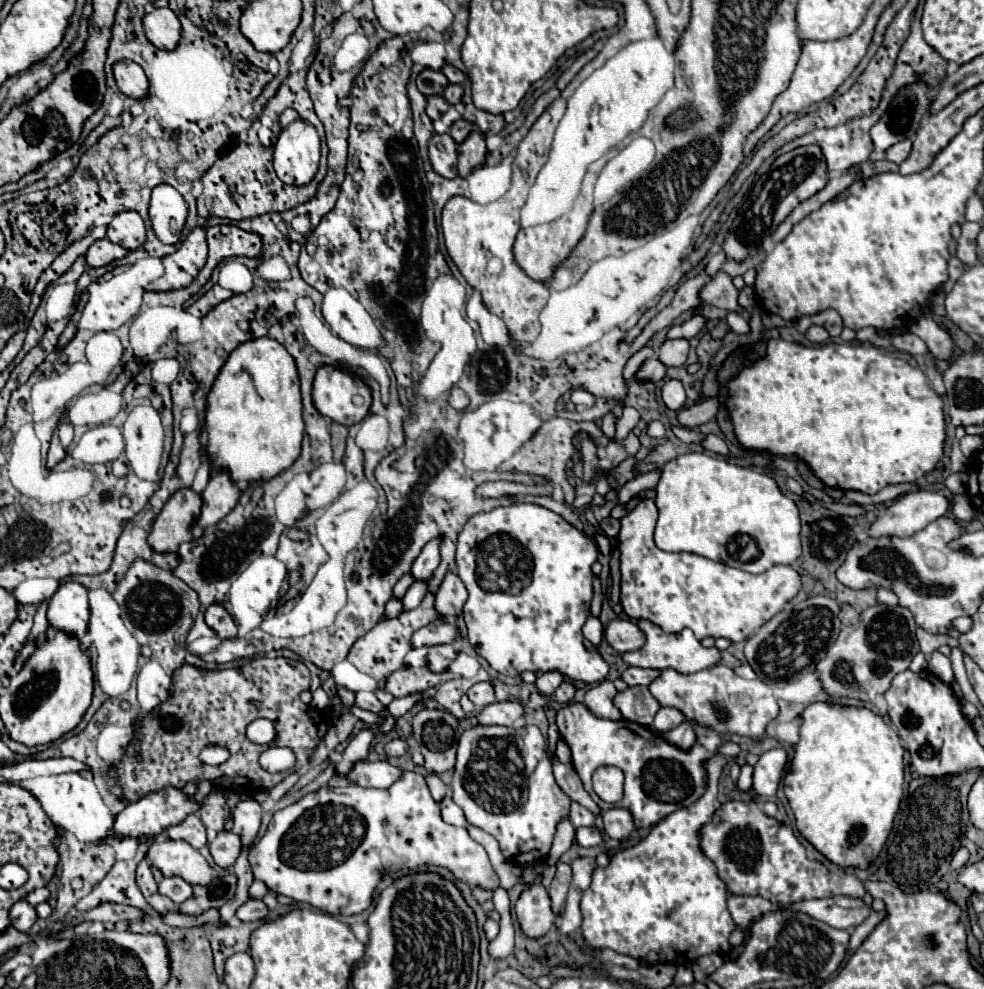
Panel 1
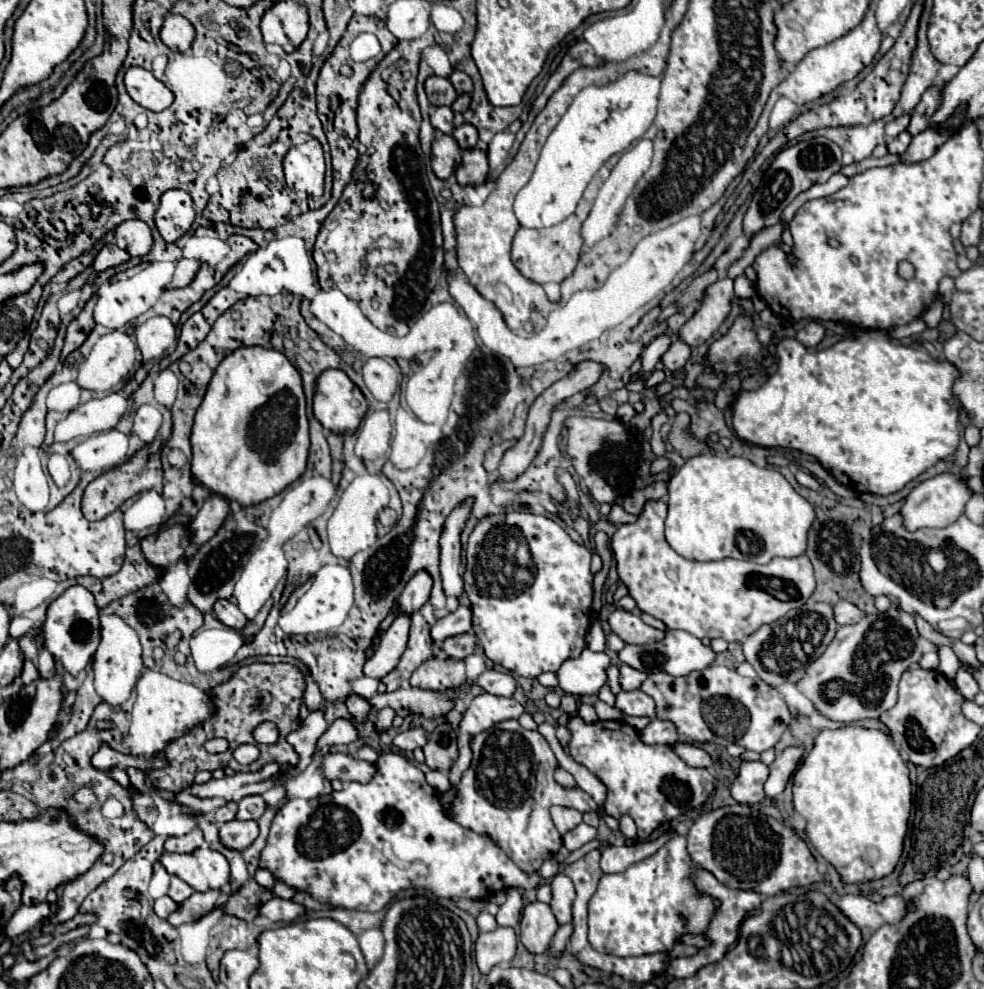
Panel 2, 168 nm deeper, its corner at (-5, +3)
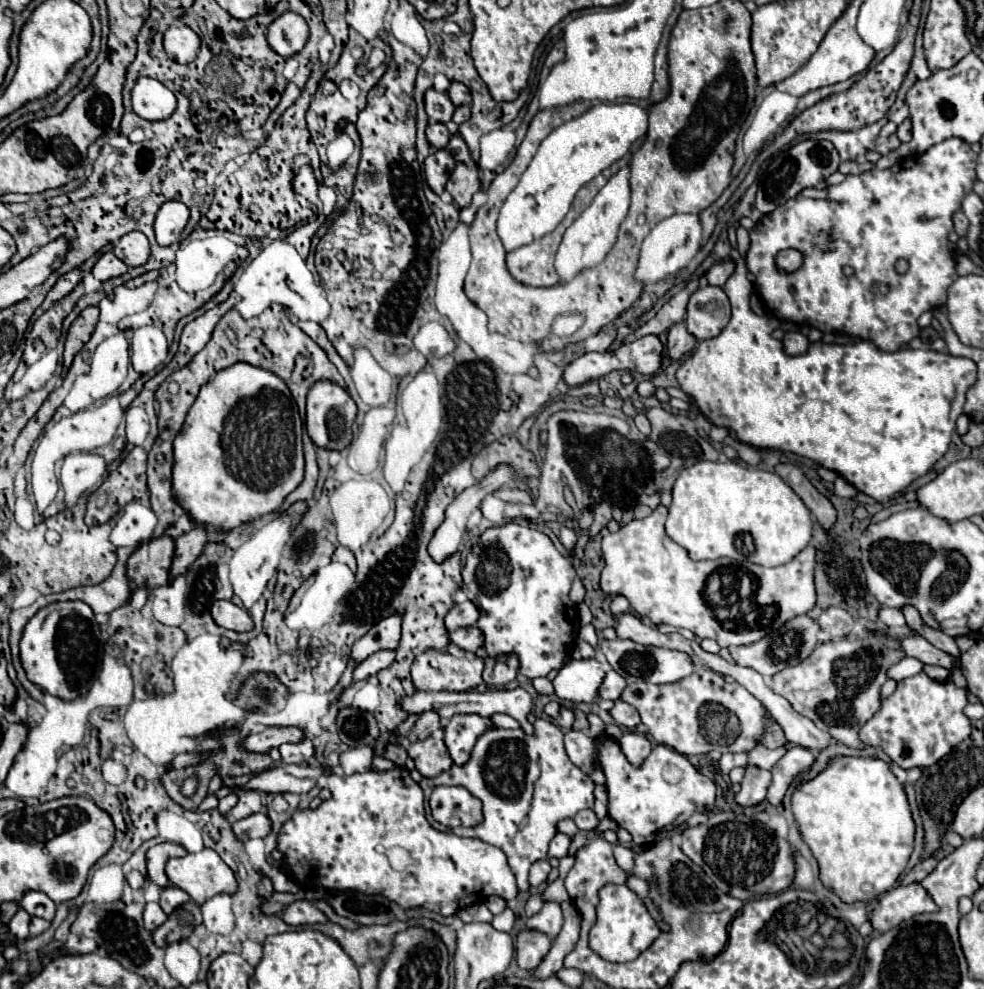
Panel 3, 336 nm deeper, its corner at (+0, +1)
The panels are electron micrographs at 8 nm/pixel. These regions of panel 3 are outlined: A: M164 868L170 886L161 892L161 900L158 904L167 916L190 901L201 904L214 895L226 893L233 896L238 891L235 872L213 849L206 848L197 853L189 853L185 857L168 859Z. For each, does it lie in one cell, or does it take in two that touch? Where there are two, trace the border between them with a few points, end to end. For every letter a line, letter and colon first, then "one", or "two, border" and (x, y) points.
A: two, border (170, 884), (182, 889), (191, 900)

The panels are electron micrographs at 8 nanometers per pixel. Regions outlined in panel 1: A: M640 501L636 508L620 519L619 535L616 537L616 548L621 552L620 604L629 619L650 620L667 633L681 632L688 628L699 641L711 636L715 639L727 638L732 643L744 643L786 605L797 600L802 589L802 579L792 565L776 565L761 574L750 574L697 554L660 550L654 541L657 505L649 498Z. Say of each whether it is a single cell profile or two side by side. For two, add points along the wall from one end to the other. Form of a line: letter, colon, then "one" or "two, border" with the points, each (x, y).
A: one

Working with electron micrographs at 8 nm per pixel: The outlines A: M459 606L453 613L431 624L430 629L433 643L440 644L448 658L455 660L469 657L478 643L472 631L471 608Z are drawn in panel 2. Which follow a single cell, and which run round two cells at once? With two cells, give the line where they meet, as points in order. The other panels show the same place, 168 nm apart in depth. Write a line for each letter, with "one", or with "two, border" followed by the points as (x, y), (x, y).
A: two, border (471, 631), (448, 636), (440, 644)

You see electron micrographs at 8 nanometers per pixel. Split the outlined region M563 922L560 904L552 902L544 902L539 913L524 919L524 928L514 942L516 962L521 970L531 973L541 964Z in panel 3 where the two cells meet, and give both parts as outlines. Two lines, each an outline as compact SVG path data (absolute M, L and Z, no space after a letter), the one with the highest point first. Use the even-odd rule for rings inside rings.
M544 902L541 911L531 918L525 918L523 924L526 929L539 931L550 939L555 939L561 932L563 922L564 918L560 904Z
M525 927L518 934L514 942L516 962L521 970L531 973L549 953L552 939Z

